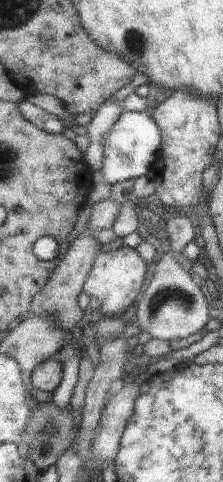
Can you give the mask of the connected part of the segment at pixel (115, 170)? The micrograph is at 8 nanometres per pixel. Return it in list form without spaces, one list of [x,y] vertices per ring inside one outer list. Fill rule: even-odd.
[[[145,110],[141,112],[123,111],[103,140],[103,160],[100,170],[103,182],[113,186],[117,182],[151,175],[150,168],[158,159],[161,146],[162,131],[154,117]]]

